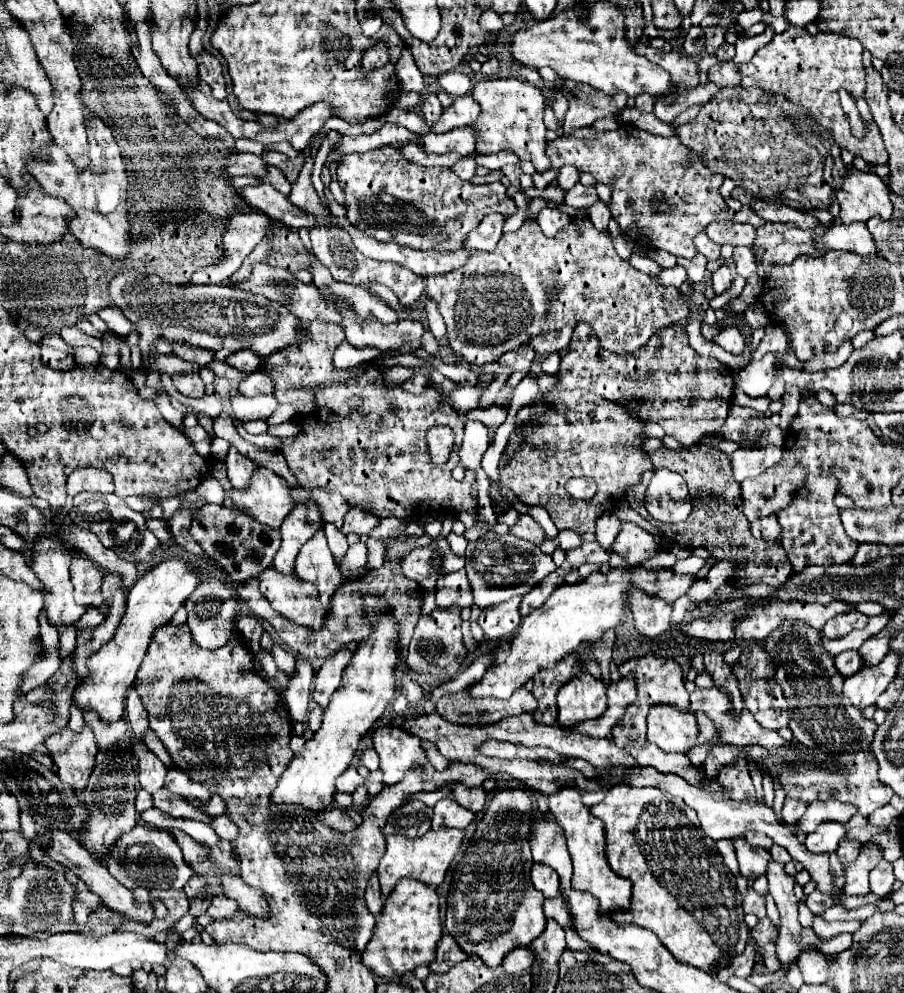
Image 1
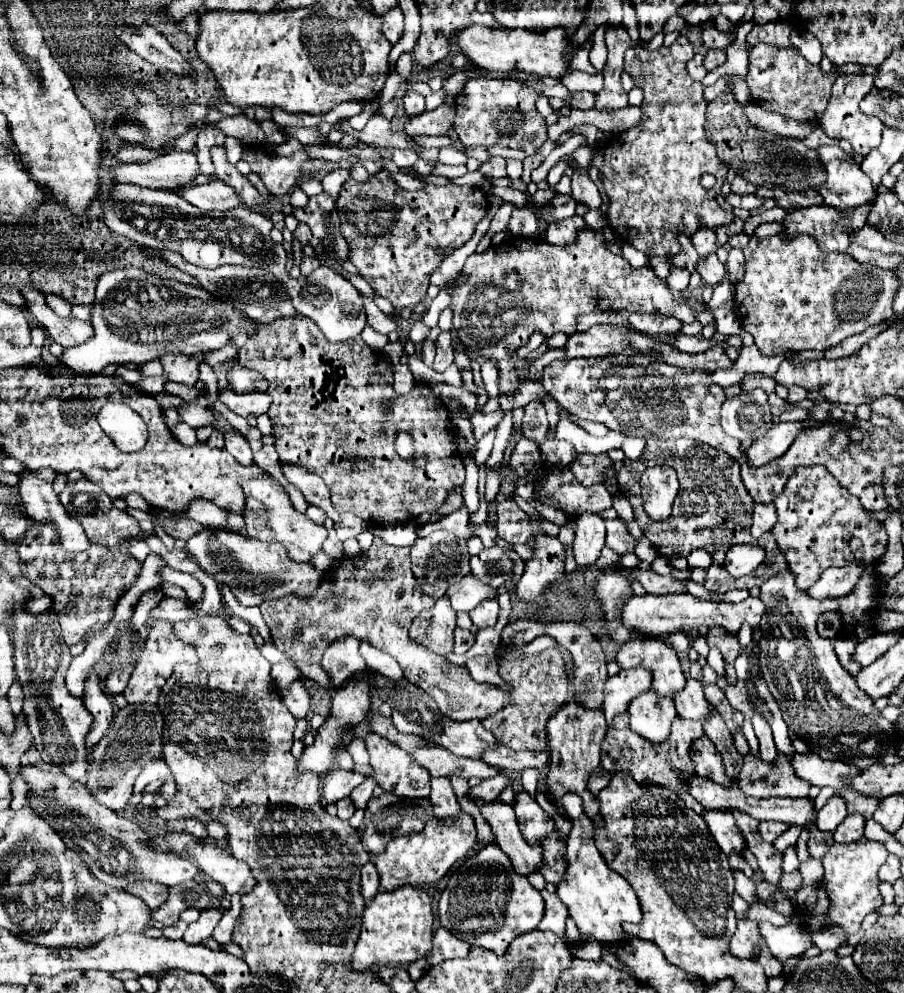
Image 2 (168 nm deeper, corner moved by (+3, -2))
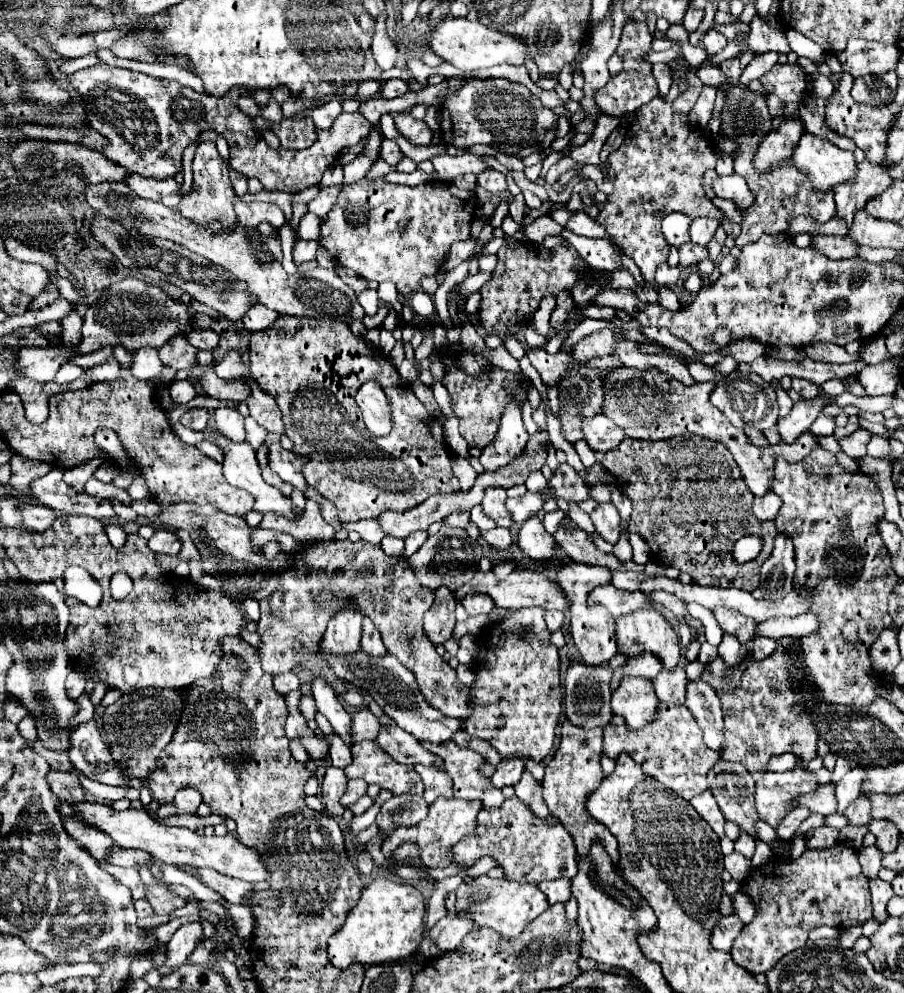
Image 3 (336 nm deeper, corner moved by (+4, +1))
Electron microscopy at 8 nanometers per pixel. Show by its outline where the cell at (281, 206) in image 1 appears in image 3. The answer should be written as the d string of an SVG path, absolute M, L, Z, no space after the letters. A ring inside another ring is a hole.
M132 174L128 178L128 186L142 198L162 202L166 206L178 206L182 200L182 184L176 182L176 178L166 178L166 180L154 180L154 178L144 178L138 174Z

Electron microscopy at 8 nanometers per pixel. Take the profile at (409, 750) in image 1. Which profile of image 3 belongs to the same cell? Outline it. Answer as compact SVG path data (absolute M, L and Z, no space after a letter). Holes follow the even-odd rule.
M362 741L352 745L352 764L346 766L348 778L362 778L368 784L392 790L394 794L422 792L420 774L404 764L394 762L374 741Z

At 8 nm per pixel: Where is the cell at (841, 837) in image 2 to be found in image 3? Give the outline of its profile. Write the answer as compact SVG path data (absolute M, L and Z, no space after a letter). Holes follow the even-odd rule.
M858 796L844 812L844 816L848 818L850 826L868 826L872 816L870 816L870 804L866 796Z

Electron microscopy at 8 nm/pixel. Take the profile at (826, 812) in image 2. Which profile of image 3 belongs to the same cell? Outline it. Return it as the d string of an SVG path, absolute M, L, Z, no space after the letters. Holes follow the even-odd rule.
M856 764L838 784L836 784L836 800L838 800L838 808L836 808L836 814L842 814L860 794L860 784L862 780L866 778L864 774L864 766L862 764Z

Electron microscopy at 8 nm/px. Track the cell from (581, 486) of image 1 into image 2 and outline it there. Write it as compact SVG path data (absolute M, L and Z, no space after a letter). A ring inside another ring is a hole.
M553 465L551 471L539 479L535 487L535 501L541 503L541 497L571 517L599 513L611 507L611 493L603 485L585 487L573 479L569 469L557 473L557 465Z

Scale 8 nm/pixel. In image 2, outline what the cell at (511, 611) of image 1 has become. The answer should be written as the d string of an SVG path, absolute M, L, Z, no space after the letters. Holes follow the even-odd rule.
M497 599L483 601L473 611L469 611L469 617L471 617L473 625L479 627L479 629L493 627L497 623L497 615L499 615L499 603L497 603Z

